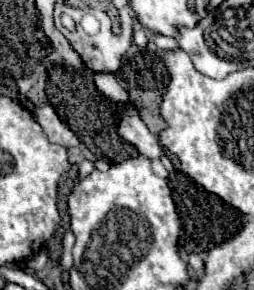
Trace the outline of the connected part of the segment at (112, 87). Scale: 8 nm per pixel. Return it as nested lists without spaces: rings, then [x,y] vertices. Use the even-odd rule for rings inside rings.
[[[96,74],[94,82],[96,82],[96,88],[100,88],[100,92],[104,92],[104,96],[108,96],[110,100],[120,100],[120,104],[126,104],[128,94],[118,84],[114,74]]]

